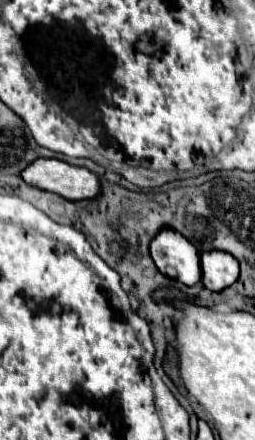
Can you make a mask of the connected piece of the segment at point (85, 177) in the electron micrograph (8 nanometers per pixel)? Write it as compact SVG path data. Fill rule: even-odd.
M37 159L21 177L29 185L57 193L69 201L95 199L101 193L101 181L85 167L75 167L59 159Z

